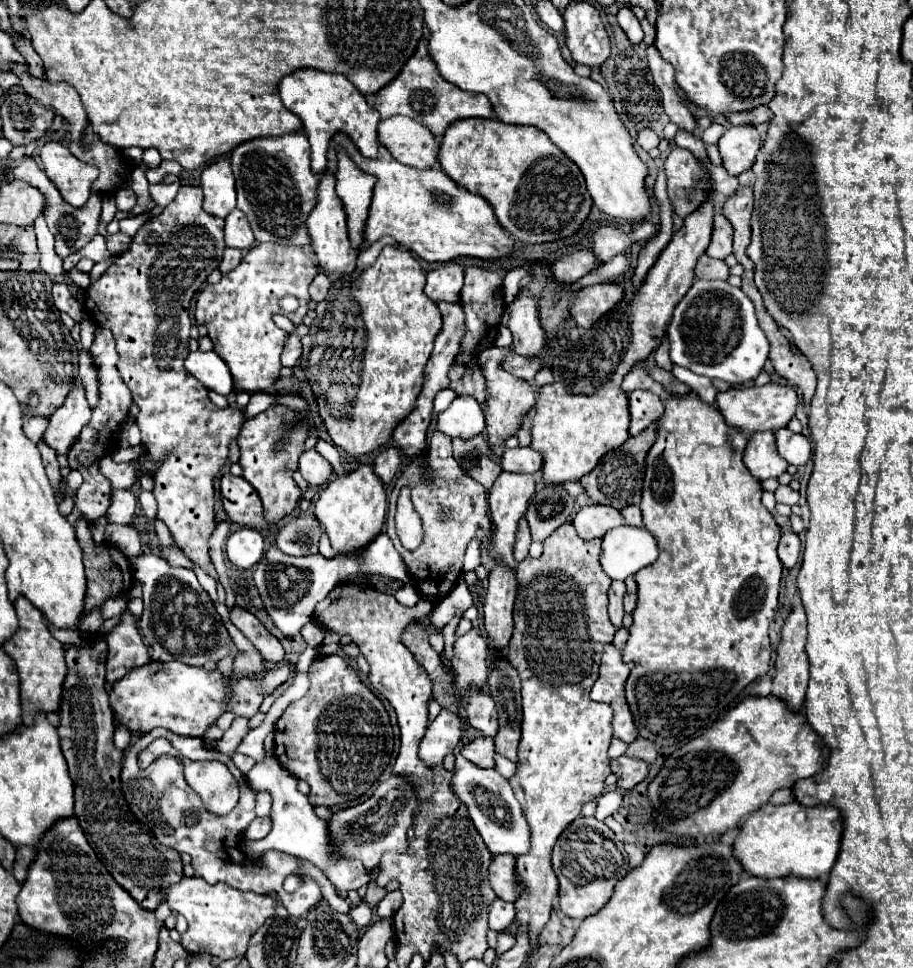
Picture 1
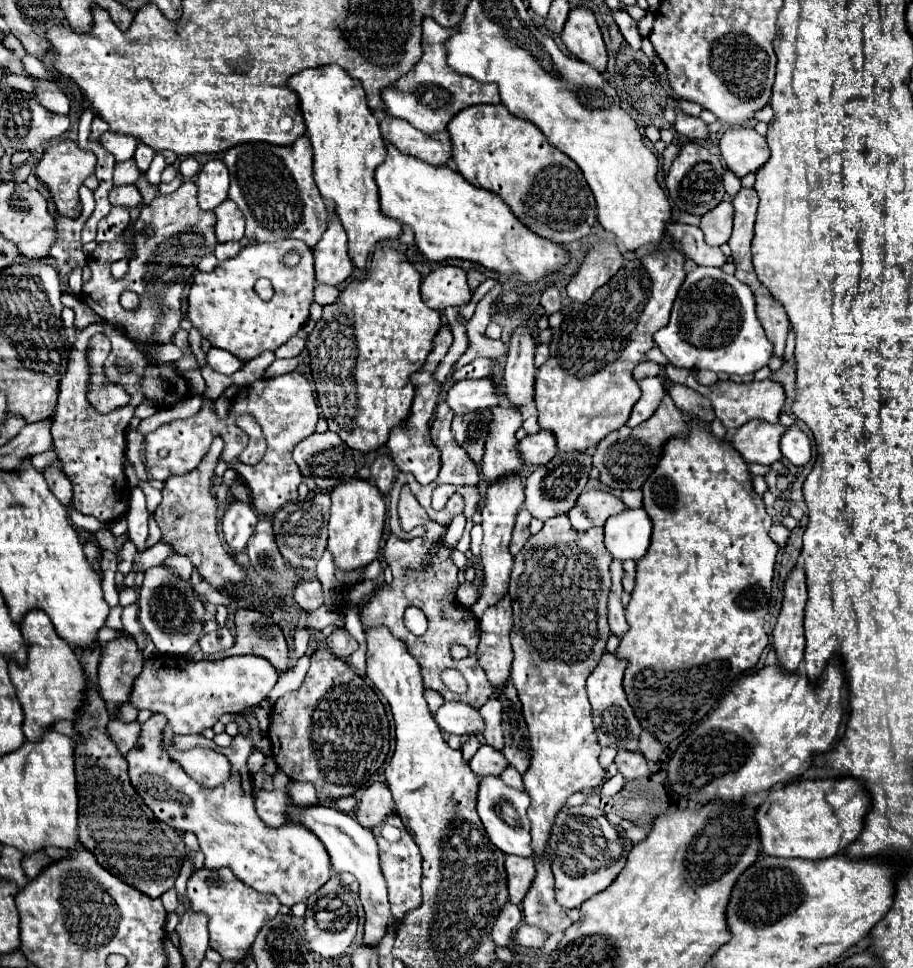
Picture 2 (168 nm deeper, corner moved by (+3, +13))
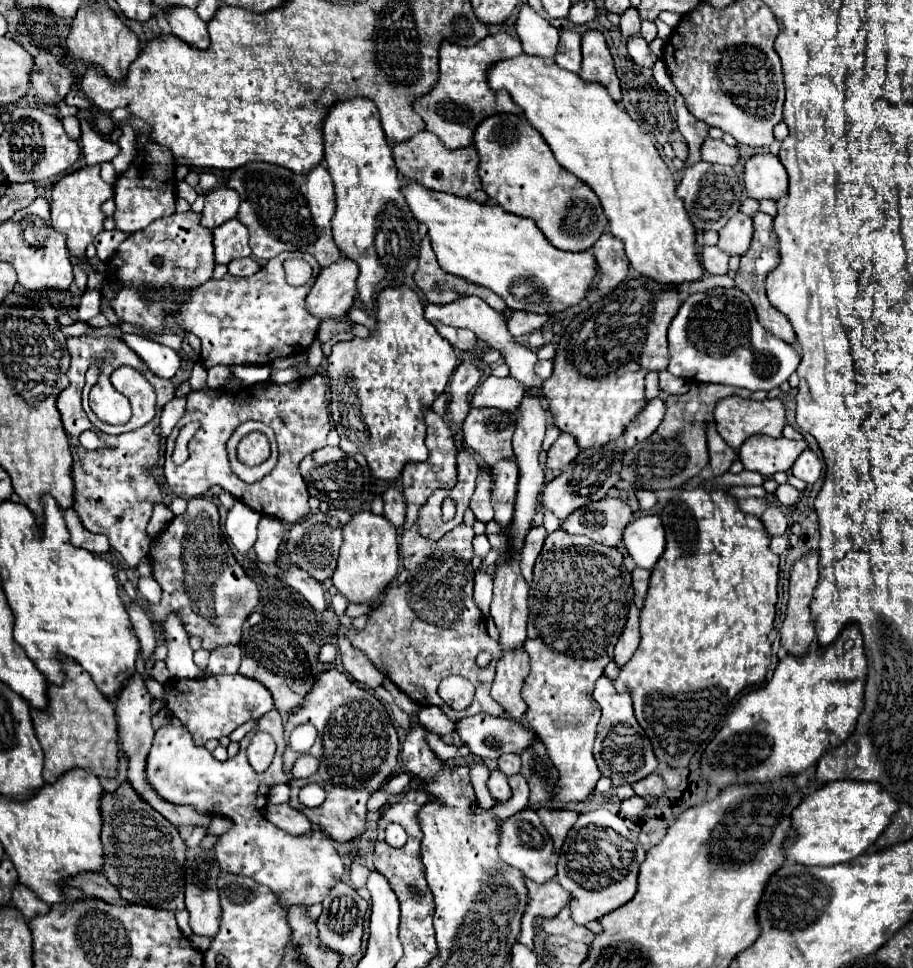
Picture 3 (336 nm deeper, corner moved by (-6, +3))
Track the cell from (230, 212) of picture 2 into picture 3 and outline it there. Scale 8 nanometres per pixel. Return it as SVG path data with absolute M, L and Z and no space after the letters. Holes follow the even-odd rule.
M236 218L212 230L214 244L214 260L216 264L230 264L236 258L248 258L248 230Z

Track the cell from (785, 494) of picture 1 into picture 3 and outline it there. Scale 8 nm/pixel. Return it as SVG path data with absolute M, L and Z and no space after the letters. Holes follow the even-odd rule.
M780 484L774 494L776 494L776 498L778 498L778 502L780 502L782 506L792 506L792 504L796 504L796 502L798 502L798 496L800 496L800 492L798 492L796 488L792 488L790 484Z

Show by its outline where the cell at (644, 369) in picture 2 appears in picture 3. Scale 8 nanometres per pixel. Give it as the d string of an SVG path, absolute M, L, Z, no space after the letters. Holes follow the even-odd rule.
M662 370L660 374L660 388L666 394L684 394L688 392L688 380L680 380L678 376L672 376L668 370Z

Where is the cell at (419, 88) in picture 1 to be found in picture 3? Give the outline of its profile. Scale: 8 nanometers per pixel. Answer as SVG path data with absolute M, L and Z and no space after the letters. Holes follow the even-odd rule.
M508 32L486 36L480 44L470 48L456 46L444 40L440 44L440 80L432 92L422 96L414 104L416 112L426 122L426 130L434 132L444 142L446 148L456 150L472 144L474 130L484 118L492 114L502 114L502 112L522 114L522 110L512 102L510 94L506 90L492 90L486 78L490 64L496 64L500 60L510 60L520 54L522 54L520 40L510 36Z

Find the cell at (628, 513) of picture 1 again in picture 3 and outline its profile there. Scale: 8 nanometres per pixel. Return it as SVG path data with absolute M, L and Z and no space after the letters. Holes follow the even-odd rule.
M638 490L636 496L638 496L638 502L640 502L640 508L642 508L642 510L650 510L650 508L656 506L656 494L654 494L654 492Z

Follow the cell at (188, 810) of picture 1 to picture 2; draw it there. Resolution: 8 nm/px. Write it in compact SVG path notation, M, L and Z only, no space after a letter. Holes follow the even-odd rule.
M163 714L152 716L141 726L139 740L129 750L129 778L143 802L153 810L153 814L177 832L193 832L199 840L201 852L205 854L205 868L219 870L223 866L231 868L233 874L247 886L259 892L275 894L281 904L293 906L305 902L313 892L317 892L331 876L331 864L323 844L307 828L299 824L285 824L281 828L269 828L255 812L253 806L253 784L247 770L247 756L253 744L269 754L269 740L261 738L251 730L249 736L237 734L227 748L219 748L213 740L201 734L175 736L173 742L179 750L189 750L195 746L207 746L225 754L231 762L231 780L219 788L203 788L193 782L183 768L173 762L161 748L163 729L167 718Z

